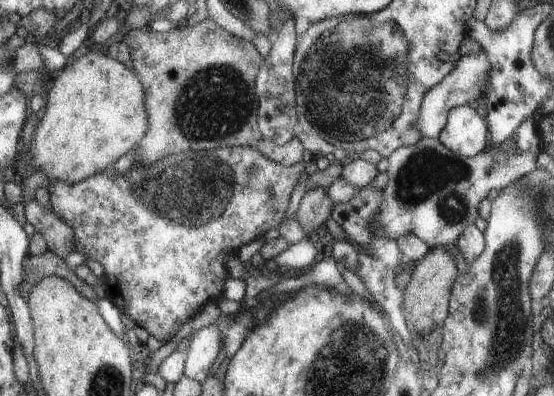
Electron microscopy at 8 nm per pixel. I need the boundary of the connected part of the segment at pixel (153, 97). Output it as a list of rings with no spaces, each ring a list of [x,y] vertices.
[[[208,17],[193,26],[179,23],[176,28],[163,33],[149,28],[128,30],[121,41],[129,46],[131,68],[138,74],[143,86],[144,106],[148,116],[146,133],[133,146],[133,164],[154,164],[160,158],[186,149],[254,147],[262,139],[256,122],[256,78],[264,59],[251,42],[244,42],[233,34],[228,34]]]

